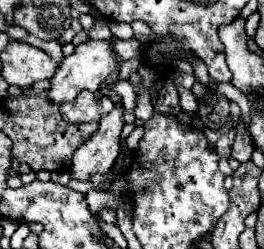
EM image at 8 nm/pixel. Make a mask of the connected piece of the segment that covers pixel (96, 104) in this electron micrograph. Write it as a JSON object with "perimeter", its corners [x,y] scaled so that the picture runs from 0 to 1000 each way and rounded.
{"perimeter":[[[314,365],[277,398],[277,414],[231,422],[231,470],[254,494],[330,494],[330,486],[375,486],[390,454],[413,454],[428,438],[428,406],[413,390],[390,390],[375,373]]]}

